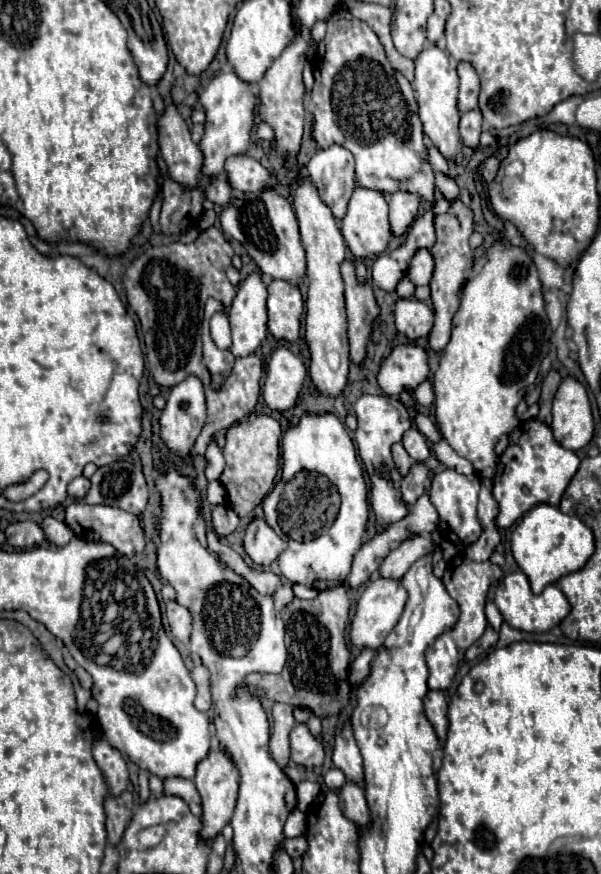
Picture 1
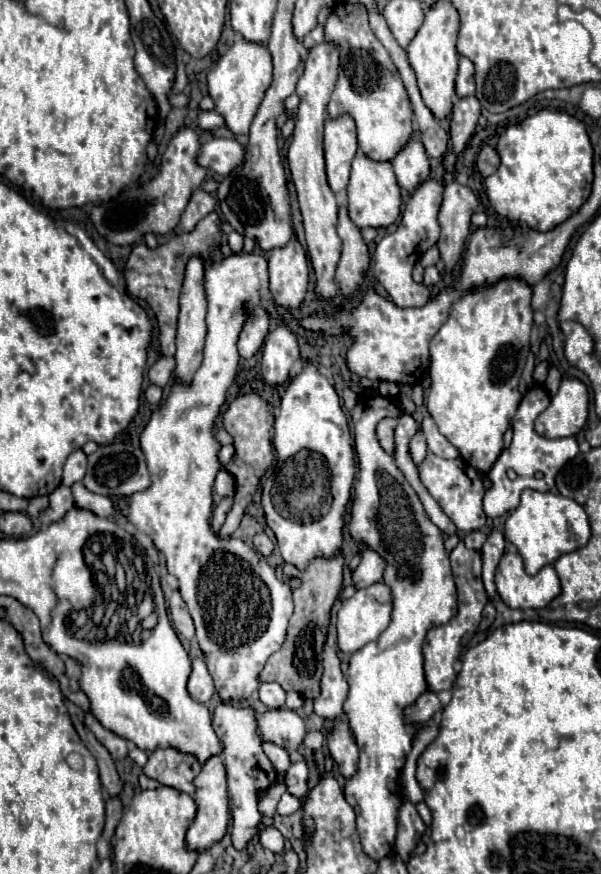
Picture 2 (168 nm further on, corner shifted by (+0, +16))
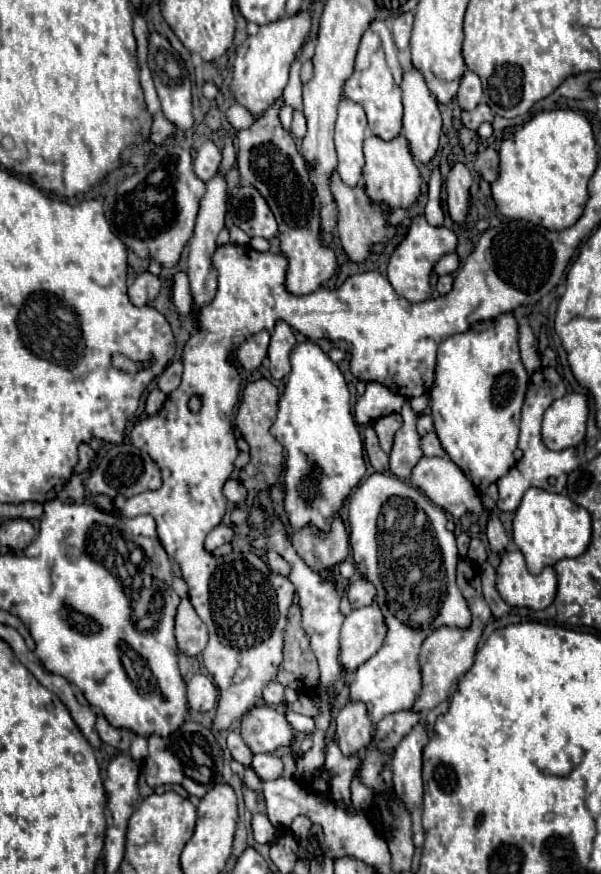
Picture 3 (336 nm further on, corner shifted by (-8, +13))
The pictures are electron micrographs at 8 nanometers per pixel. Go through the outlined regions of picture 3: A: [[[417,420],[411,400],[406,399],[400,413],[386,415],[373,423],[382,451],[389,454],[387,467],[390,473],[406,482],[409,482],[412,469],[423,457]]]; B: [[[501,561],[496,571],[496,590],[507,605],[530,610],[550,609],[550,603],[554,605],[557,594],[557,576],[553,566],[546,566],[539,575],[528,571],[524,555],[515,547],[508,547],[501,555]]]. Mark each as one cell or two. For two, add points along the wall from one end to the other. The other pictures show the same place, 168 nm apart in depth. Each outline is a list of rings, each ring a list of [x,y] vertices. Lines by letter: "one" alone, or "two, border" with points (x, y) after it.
A: two, border (400, 413), (402, 424), (395, 431), (389, 454)
B: one

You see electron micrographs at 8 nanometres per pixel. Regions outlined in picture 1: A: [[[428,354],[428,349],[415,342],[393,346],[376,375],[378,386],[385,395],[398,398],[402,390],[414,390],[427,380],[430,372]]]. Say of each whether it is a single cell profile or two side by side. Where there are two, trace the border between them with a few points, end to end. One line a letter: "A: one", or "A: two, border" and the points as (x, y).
A: one

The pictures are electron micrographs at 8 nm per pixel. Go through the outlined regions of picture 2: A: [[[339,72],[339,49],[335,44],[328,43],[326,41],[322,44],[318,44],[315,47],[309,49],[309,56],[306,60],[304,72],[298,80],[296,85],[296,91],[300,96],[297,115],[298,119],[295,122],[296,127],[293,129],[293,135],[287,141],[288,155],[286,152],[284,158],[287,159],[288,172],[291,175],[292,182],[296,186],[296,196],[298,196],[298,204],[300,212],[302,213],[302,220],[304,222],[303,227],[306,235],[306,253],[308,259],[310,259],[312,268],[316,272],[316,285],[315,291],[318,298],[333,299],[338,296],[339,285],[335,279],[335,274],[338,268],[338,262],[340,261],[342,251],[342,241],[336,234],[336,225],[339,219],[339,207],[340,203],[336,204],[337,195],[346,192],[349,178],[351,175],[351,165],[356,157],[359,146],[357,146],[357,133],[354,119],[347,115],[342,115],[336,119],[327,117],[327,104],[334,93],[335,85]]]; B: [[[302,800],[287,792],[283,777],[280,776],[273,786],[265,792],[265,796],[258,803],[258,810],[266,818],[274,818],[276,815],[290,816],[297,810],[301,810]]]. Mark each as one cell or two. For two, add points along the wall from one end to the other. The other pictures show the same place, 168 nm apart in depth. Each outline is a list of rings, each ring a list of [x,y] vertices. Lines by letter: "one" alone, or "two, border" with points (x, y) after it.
A: two, border (327, 117), (324, 120), (322, 132), (324, 170), (327, 184), (337, 194)
B: two, border (286, 790), (276, 805), (277, 814)

